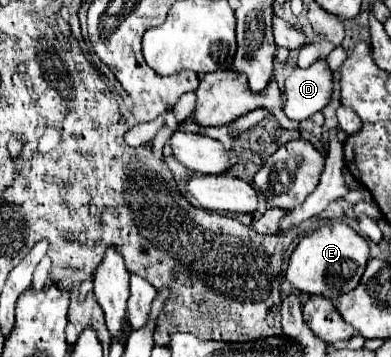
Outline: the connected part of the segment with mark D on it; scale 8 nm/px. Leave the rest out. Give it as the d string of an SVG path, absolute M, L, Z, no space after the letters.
M315 61L307 69L295 67L295 71L285 81L285 95L287 95L285 115L289 119L303 121L303 119L309 119L313 113L323 111L329 105L331 95L333 95L333 71L331 71L329 63L327 61Z

